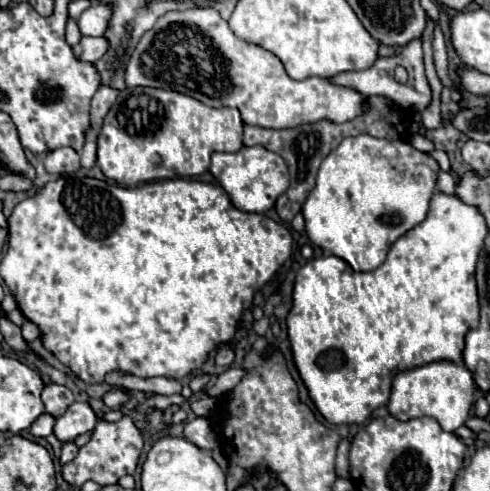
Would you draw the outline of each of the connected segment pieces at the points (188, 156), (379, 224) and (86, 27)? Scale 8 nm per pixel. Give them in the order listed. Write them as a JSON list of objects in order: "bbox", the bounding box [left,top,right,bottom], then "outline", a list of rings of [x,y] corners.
[{"bbox":[98,88,244,186],"outline":[[[126,88],[104,118],[98,136],[98,166],[120,186],[154,180],[158,166],[174,170],[178,176],[198,176],[208,170],[212,152],[238,152],[244,146],[242,128],[244,122],[232,108],[210,108],[172,90]]]},{"bbox":[302,134,438,272],"outline":[[[368,134],[344,138],[336,150],[332,150],[318,172],[316,186],[308,194],[302,214],[306,220],[306,234],[312,244],[334,256],[346,260],[356,272],[368,272],[378,268],[390,250],[390,246],[416,224],[424,222],[428,214],[430,196],[436,190],[438,164],[428,154],[416,150],[402,140],[380,140]]]},{"bbox":[78,4,112,36],"outline":[[[92,4],[78,18],[78,28],[80,28],[82,36],[102,36],[110,18],[112,18],[112,6],[110,4]]]}]

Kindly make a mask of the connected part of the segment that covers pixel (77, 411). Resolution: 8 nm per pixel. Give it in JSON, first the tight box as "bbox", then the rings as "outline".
{"bbox":[54,402,96,442],"outline":[[[74,402],[60,418],[56,418],[54,436],[62,442],[70,442],[80,434],[94,430],[96,414],[88,402]]]}

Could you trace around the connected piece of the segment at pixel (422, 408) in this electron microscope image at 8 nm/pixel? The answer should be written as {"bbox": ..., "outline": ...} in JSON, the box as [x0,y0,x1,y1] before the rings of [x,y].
{"bbox":[388,360,474,432],"outline":[[[440,360],[432,362],[426,366],[418,366],[412,370],[400,372],[394,382],[392,382],[392,394],[388,402],[388,410],[394,418],[398,420],[410,420],[410,418],[420,418],[420,416],[432,416],[438,420],[442,430],[454,432],[460,428],[472,408],[474,402],[474,378],[466,366]]]}

